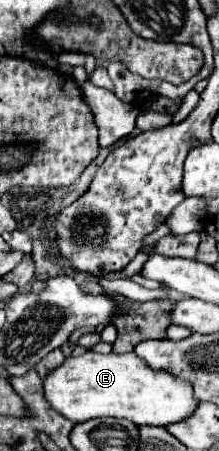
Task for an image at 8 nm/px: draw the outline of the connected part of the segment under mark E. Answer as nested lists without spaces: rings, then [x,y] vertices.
[[[88,351],[80,357],[68,357],[42,379],[42,387],[50,407],[74,423],[96,417],[124,417],[136,425],[170,425],[186,419],[196,407],[188,381],[152,371],[134,353],[102,355]]]

